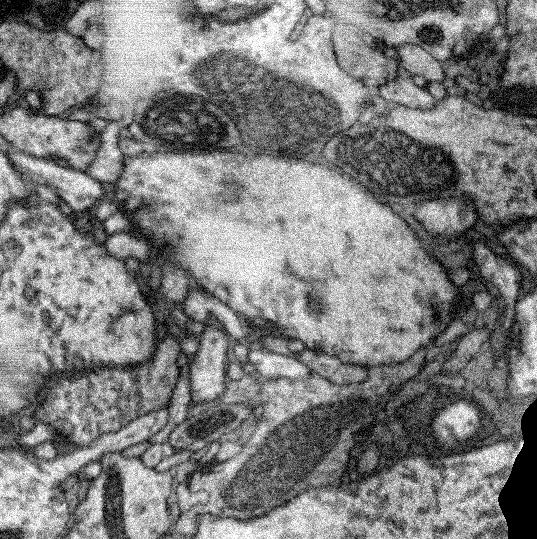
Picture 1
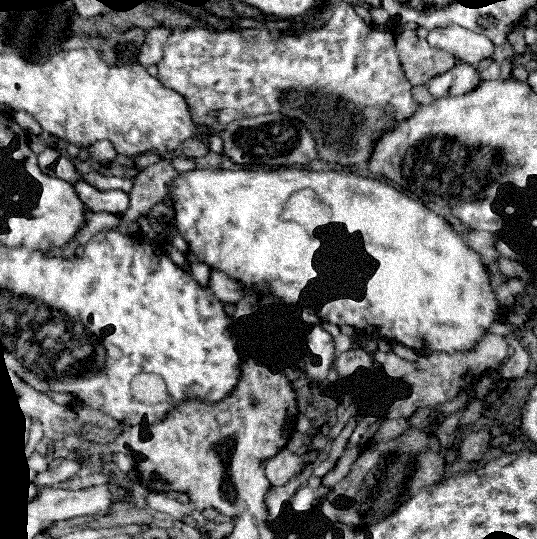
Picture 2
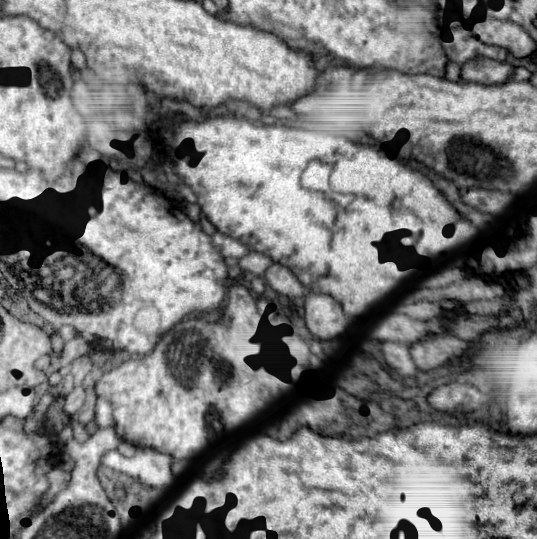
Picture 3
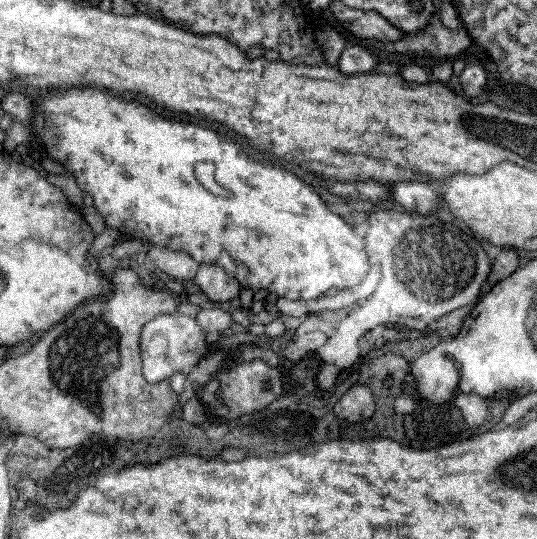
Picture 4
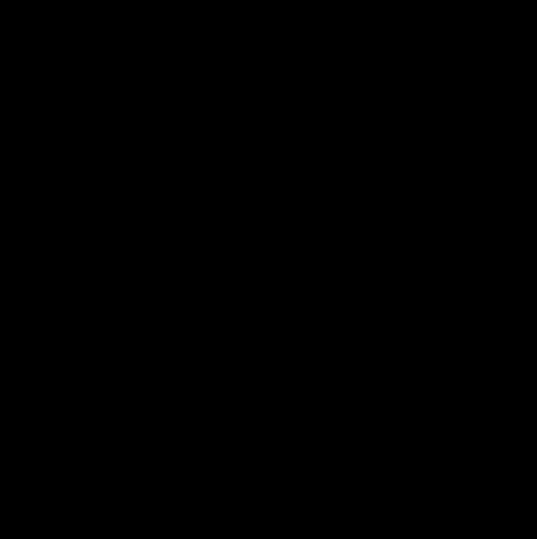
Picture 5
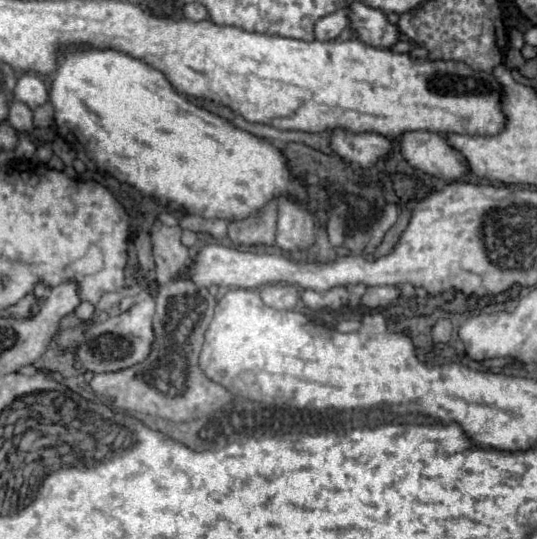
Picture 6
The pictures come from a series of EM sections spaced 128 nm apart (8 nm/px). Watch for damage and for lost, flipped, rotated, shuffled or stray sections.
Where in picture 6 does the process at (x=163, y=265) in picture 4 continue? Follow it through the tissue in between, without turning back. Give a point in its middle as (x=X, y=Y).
(x=260, y=231)

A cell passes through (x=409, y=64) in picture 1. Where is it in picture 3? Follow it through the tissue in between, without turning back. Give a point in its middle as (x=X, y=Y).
(x=507, y=35)

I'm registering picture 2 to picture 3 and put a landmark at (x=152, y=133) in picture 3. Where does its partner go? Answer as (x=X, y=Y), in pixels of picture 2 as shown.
(x=119, y=182)

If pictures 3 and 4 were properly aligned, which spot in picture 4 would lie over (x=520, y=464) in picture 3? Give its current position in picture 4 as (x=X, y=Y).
(x=428, y=478)

